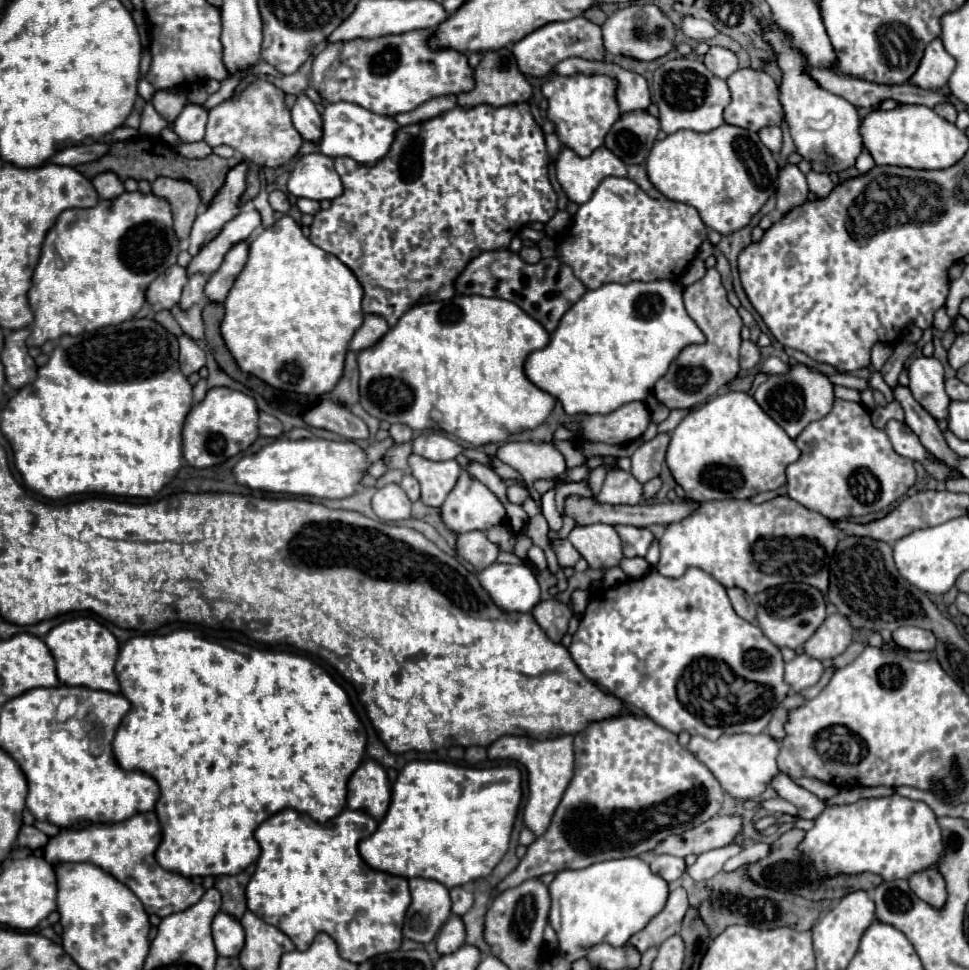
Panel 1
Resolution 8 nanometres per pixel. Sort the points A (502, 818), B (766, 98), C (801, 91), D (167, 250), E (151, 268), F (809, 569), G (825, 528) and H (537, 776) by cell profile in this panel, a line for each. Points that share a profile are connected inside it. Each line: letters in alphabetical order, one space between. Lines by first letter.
A
B
C
D E
F G
H

